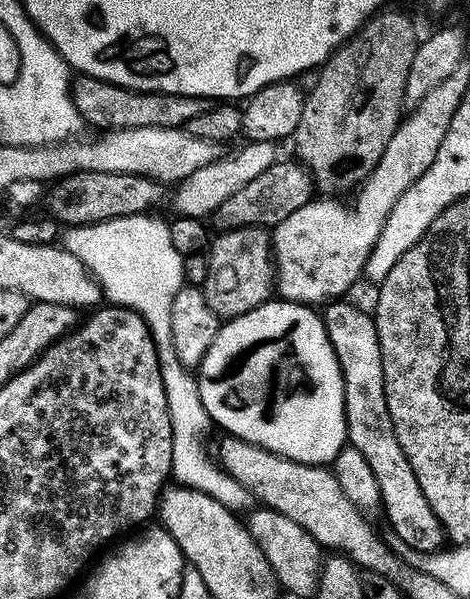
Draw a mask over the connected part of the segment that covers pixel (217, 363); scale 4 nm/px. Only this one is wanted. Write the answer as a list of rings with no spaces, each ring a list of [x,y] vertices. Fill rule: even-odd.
[[[269,299],[263,305],[254,307],[254,311],[250,311],[246,315],[238,315],[225,320],[221,324],[214,343],[210,343],[210,351],[206,351],[206,355],[198,367],[198,372],[195,374],[195,379],[200,398],[204,404],[204,410],[207,411],[209,418],[215,424],[217,421],[224,428],[223,432],[225,434],[235,435],[238,439],[248,441],[251,445],[258,445],[265,440],[263,438],[265,429],[268,432],[268,441],[265,440],[263,442],[266,451],[276,453],[280,457],[285,457],[298,463],[323,465],[325,467],[331,466],[337,455],[346,447],[348,428],[346,427],[346,415],[344,414],[344,380],[342,379],[342,371],[338,367],[338,359],[334,355],[334,347],[330,347],[330,339],[326,335],[326,327],[321,314],[315,308],[307,305],[297,305],[295,301]]]

